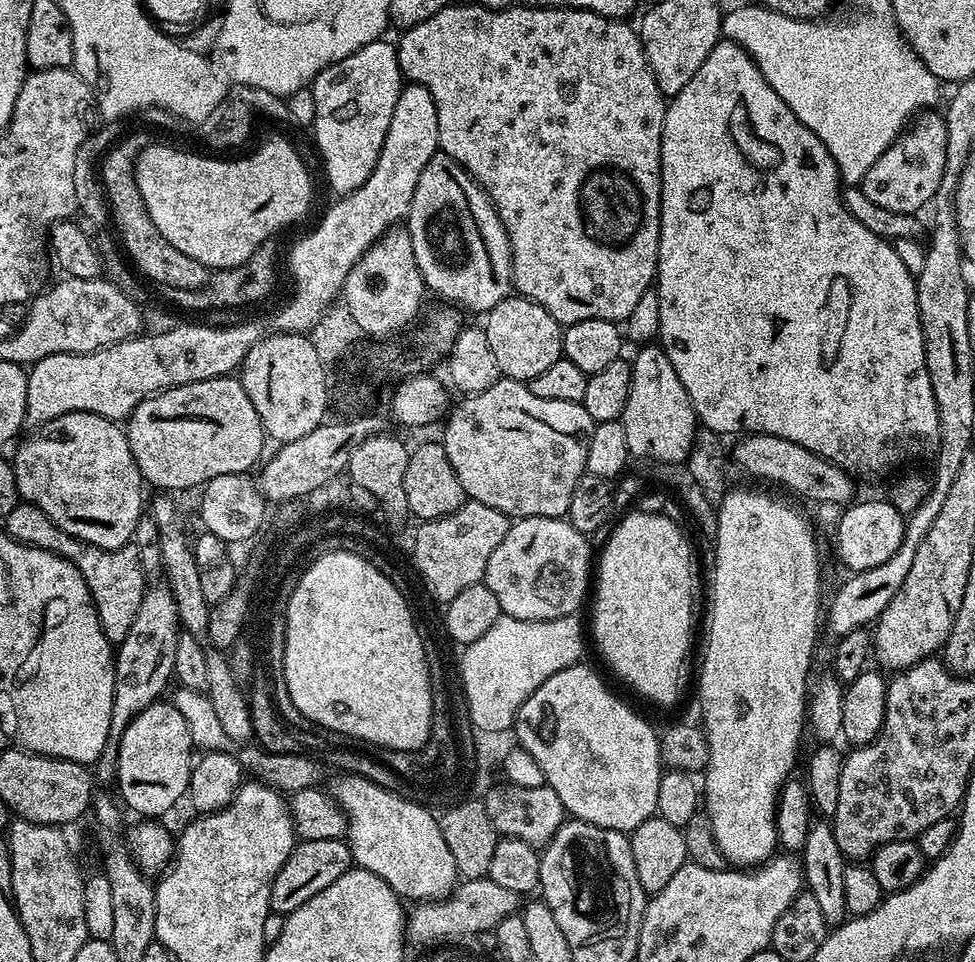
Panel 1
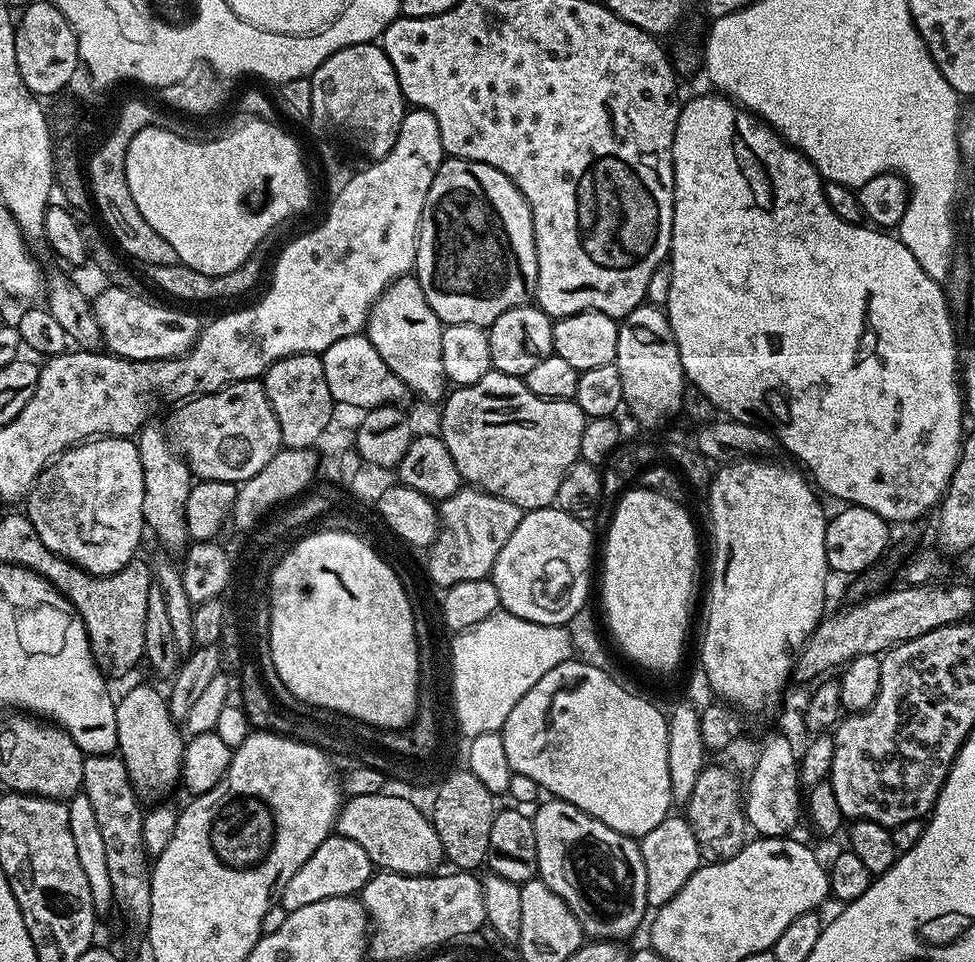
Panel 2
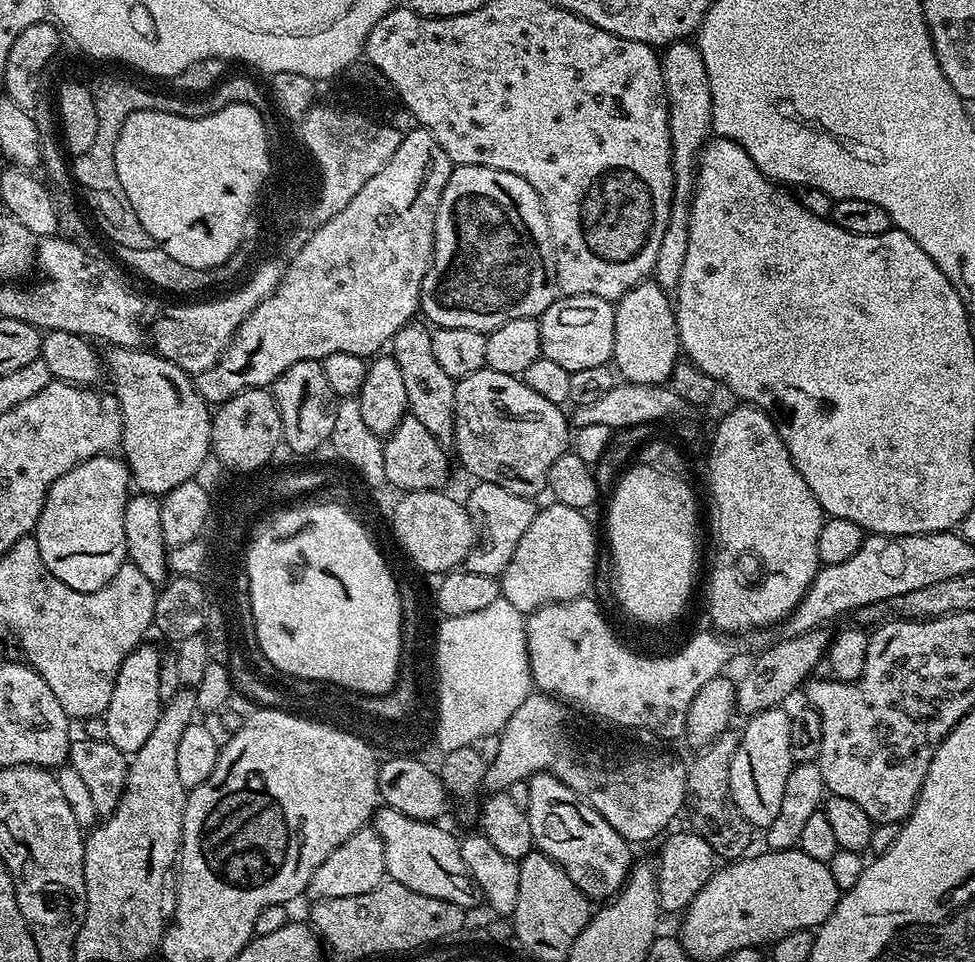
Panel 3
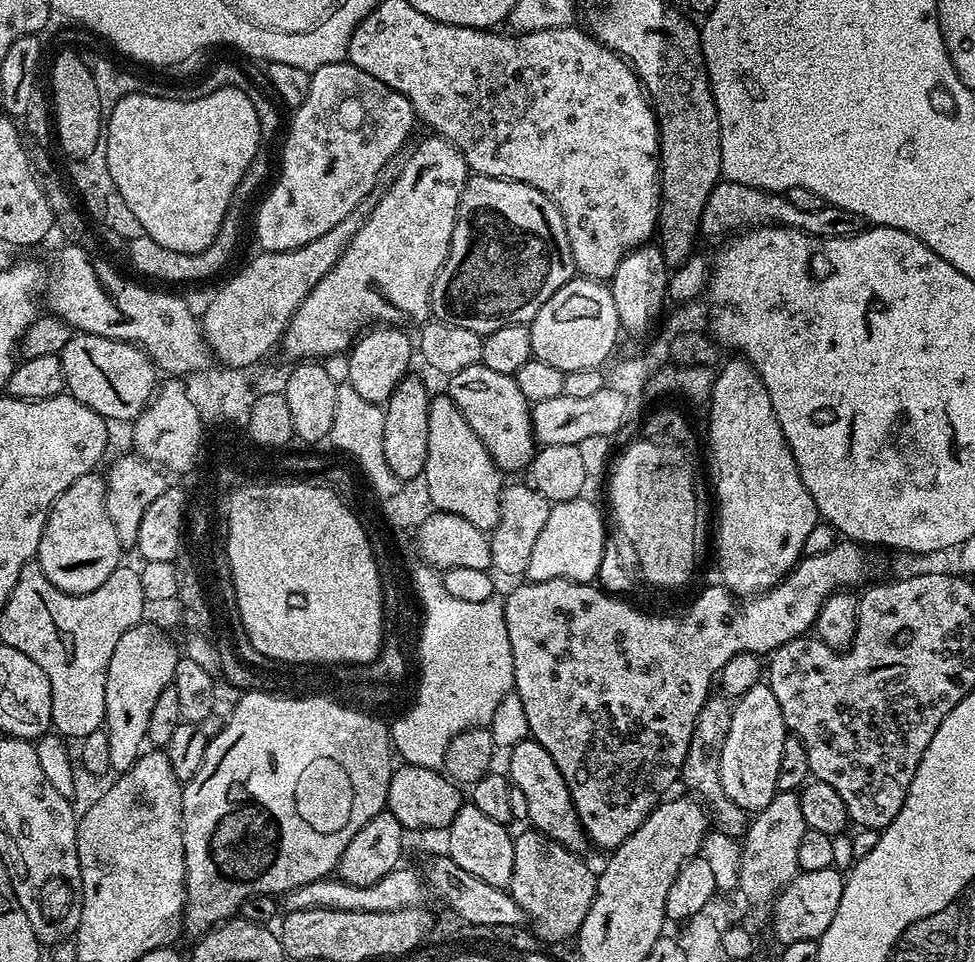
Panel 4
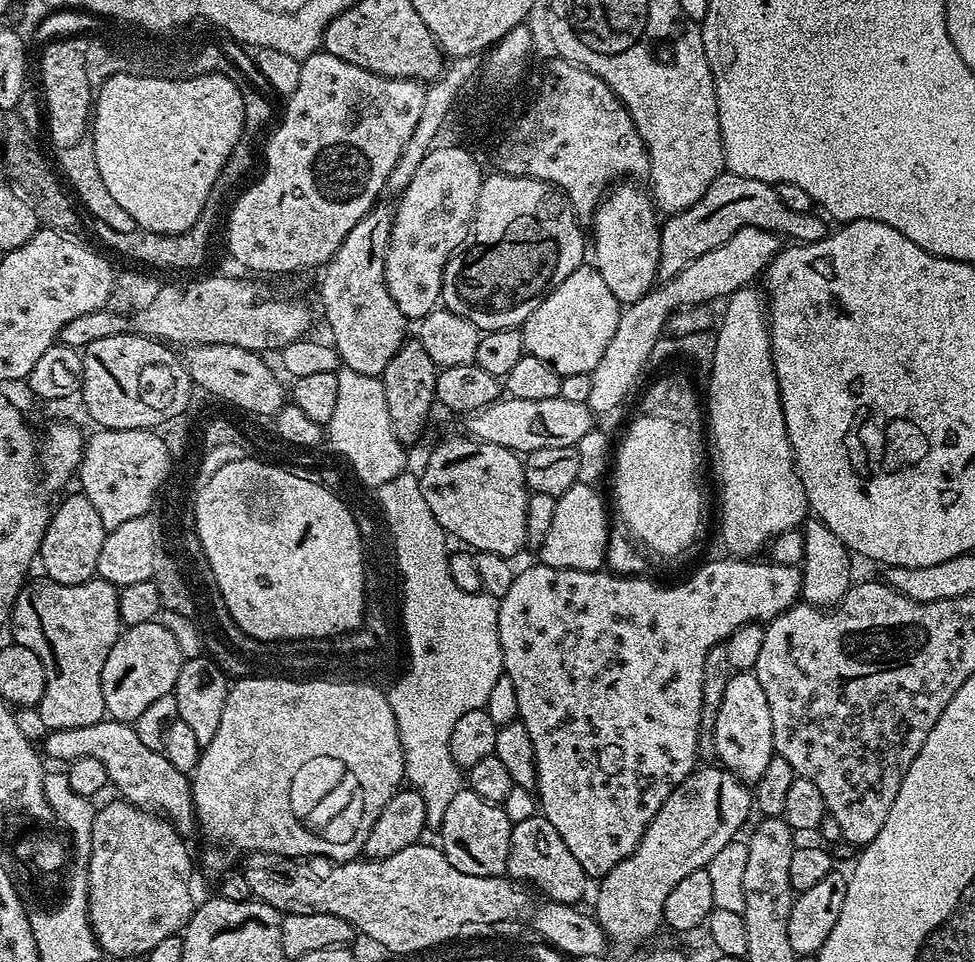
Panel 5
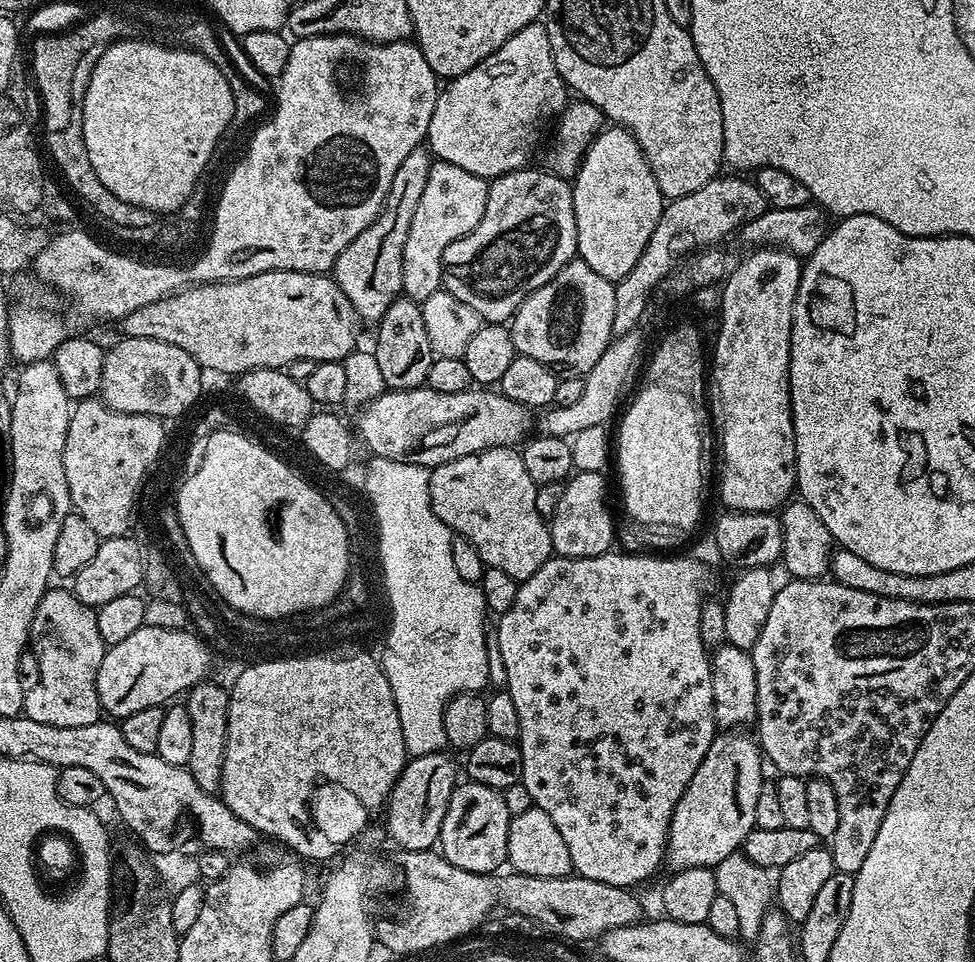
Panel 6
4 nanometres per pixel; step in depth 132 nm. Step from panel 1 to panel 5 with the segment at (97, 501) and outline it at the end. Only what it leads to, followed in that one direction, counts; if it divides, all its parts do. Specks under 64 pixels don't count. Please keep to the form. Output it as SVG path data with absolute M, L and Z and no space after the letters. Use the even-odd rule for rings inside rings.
M75 495L55 505L38 553L38 564L44 567L43 575L59 584L85 584L96 576L98 554L106 535L102 518L98 518L98 510L90 506L84 495Z

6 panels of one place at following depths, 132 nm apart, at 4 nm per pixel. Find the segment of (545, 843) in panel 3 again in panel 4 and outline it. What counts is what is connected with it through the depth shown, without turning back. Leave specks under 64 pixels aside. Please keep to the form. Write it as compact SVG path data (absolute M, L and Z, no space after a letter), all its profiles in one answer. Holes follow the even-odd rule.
M531 738L518 740L507 753L507 756L508 768L506 767L506 775L512 781L515 788L522 790L523 796L526 797L526 810L528 811L528 820L531 827L537 832L546 833L554 842L566 846L574 853L583 853L583 848L586 846L589 847L590 841L588 835L584 832L584 827L580 824L574 802L570 798L570 790L566 786L566 778L562 778L562 770L558 770L554 758L550 758L550 754L545 748Z

